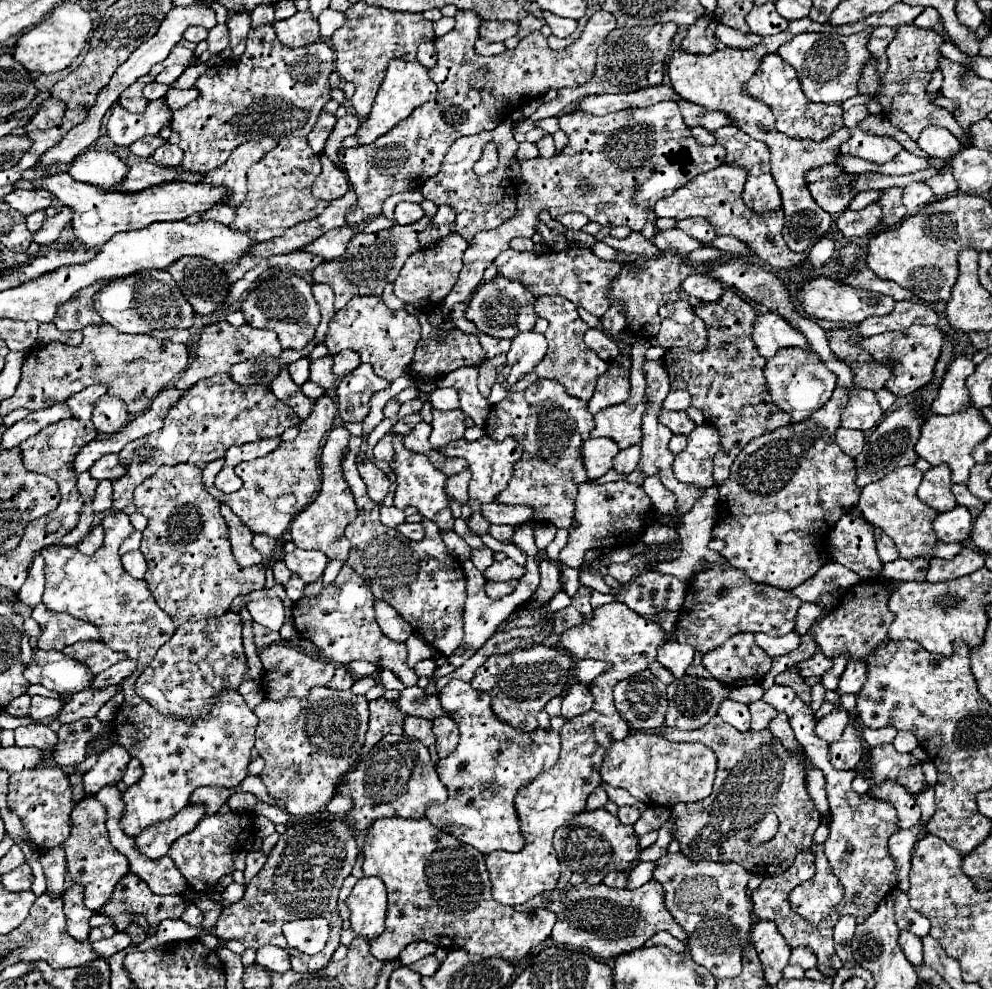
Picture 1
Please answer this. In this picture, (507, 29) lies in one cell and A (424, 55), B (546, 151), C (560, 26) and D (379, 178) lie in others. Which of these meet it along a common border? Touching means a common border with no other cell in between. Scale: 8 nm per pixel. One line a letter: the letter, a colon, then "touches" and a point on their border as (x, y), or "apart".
A: apart
B: apart
C: apart
D: touches (478, 28)

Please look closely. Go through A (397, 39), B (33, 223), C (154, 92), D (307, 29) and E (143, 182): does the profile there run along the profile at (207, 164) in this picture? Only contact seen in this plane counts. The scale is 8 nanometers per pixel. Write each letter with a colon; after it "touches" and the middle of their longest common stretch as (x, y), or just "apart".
A: touches (333, 55)
B: apart
C: apart
D: touches (287, 45)
E: touches (190, 170)

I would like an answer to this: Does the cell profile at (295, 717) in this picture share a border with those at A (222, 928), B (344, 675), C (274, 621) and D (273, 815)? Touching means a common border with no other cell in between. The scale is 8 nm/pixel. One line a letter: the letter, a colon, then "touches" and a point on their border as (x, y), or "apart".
A: touches (308, 816)
B: touches (337, 689)
C: apart
D: touches (287, 811)

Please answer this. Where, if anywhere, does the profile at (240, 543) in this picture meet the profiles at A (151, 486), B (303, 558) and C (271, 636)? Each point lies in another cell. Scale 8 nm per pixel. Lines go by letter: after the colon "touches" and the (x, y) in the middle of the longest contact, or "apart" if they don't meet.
A: touches (230, 542)
B: apart
C: apart

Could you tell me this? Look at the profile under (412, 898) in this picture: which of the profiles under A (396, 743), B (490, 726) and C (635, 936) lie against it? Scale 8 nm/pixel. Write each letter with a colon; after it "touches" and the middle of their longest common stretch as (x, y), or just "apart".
A: touches (389, 817)
B: touches (454, 836)
C: touches (553, 914)

